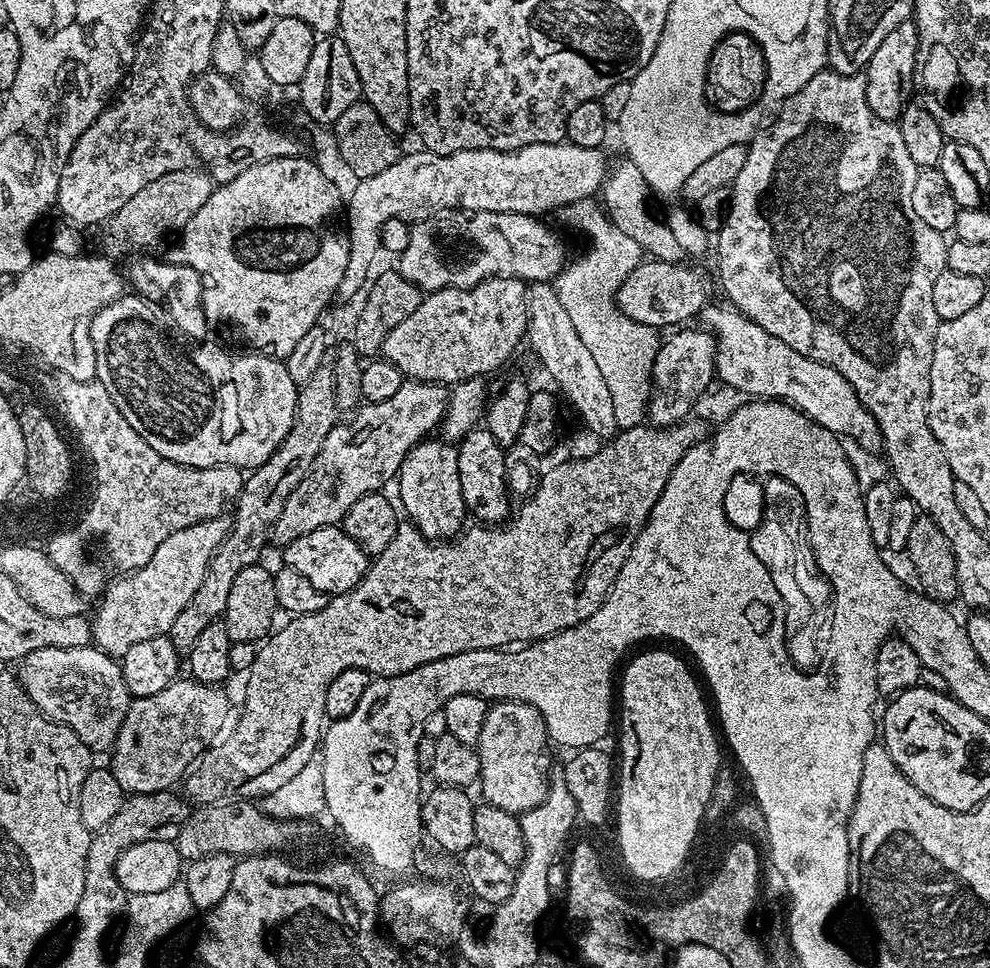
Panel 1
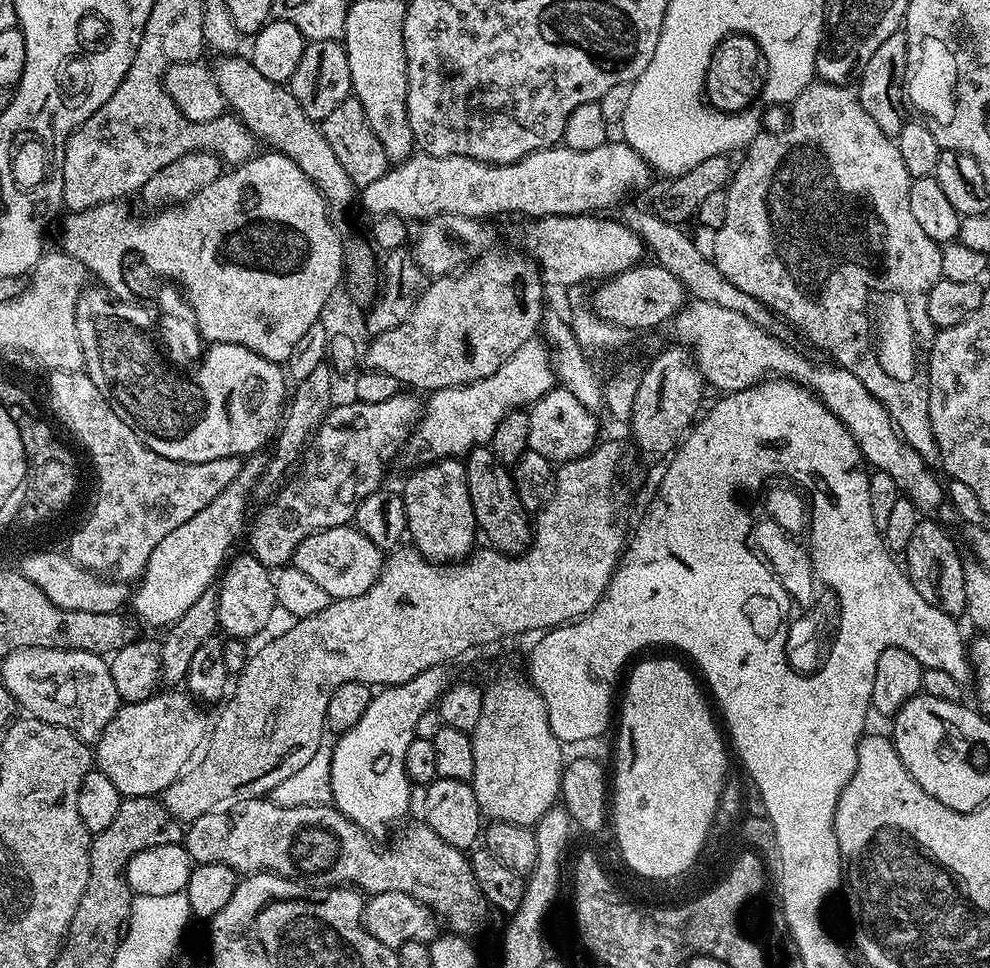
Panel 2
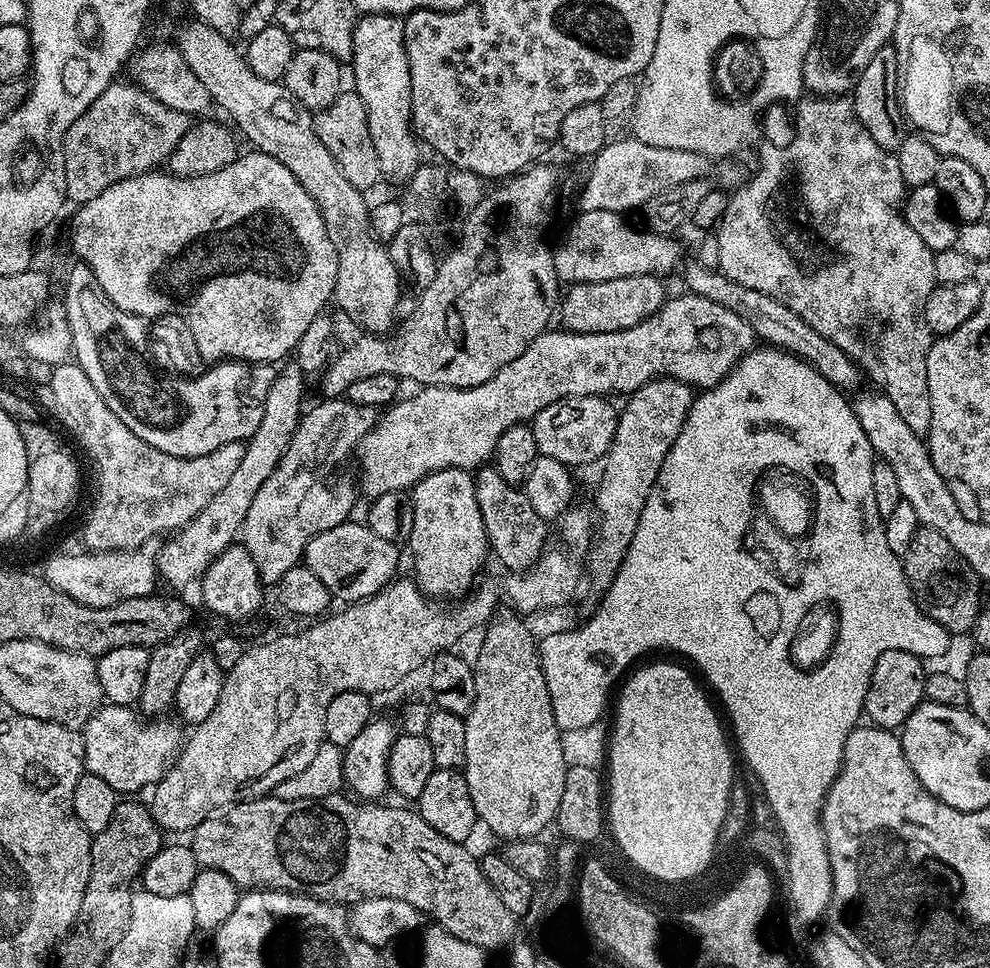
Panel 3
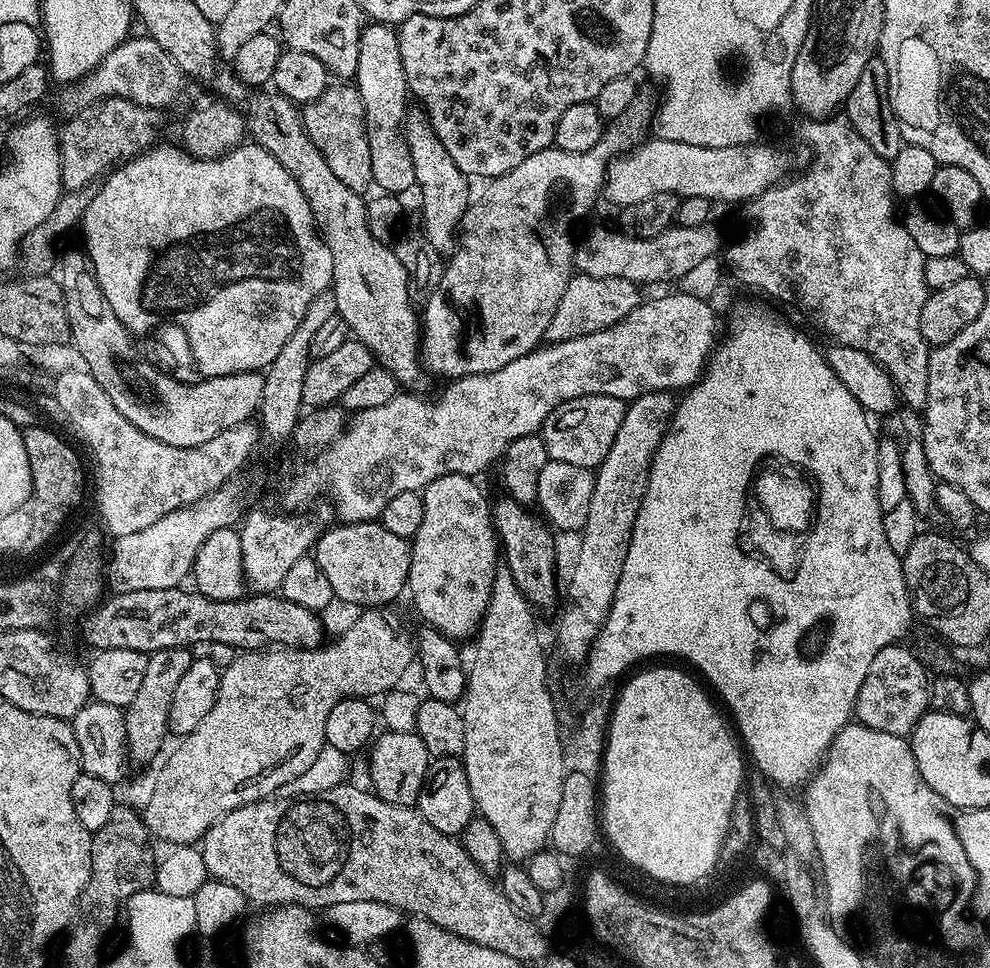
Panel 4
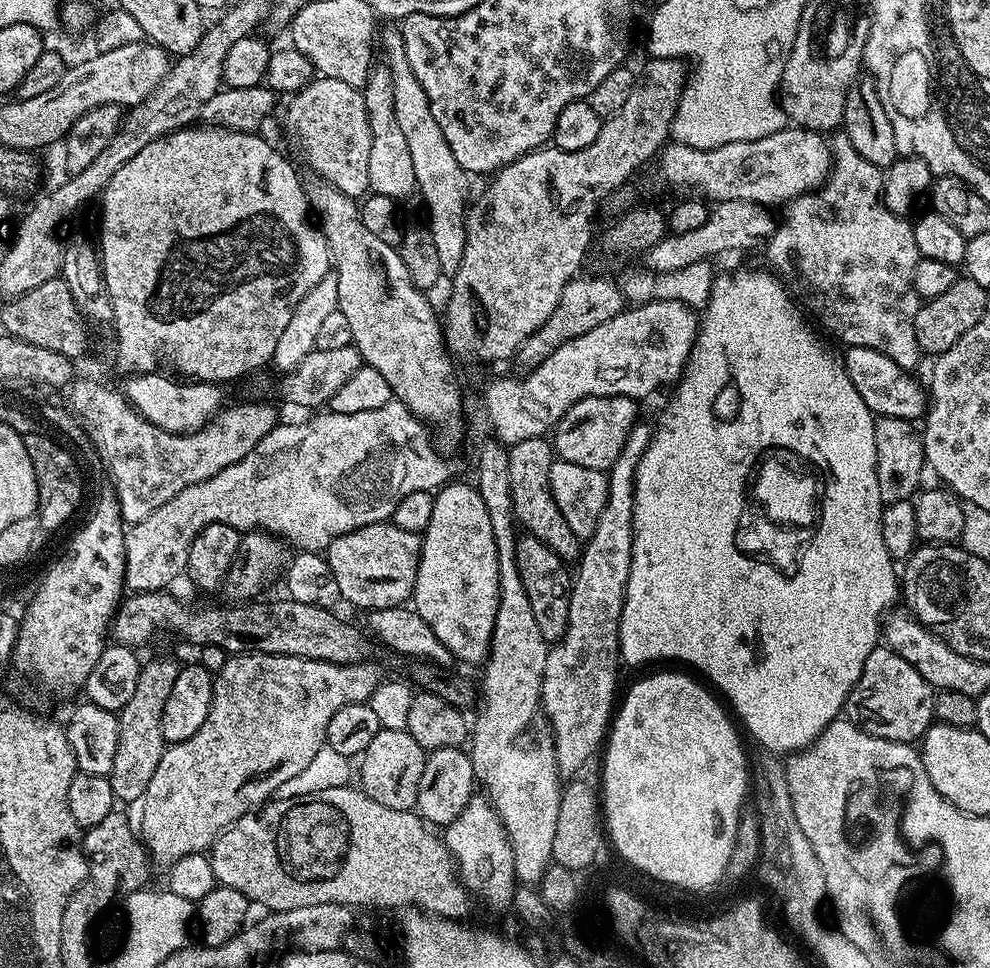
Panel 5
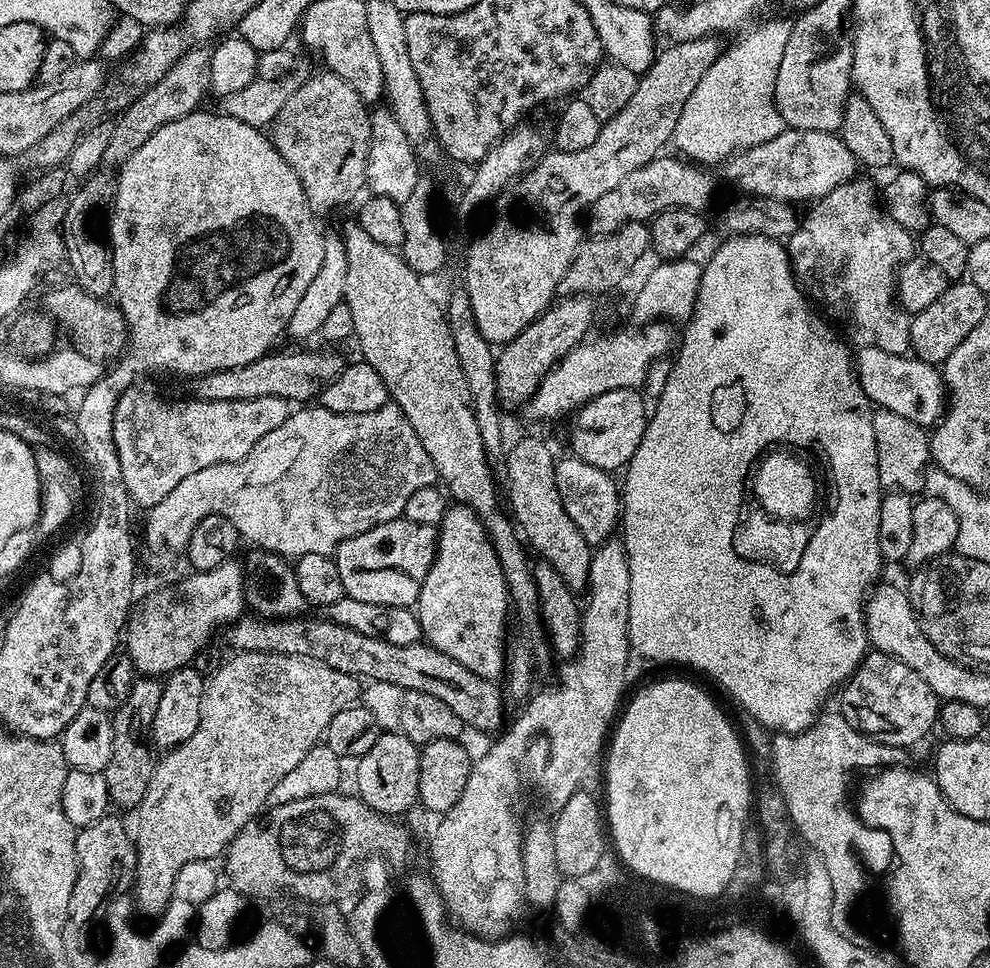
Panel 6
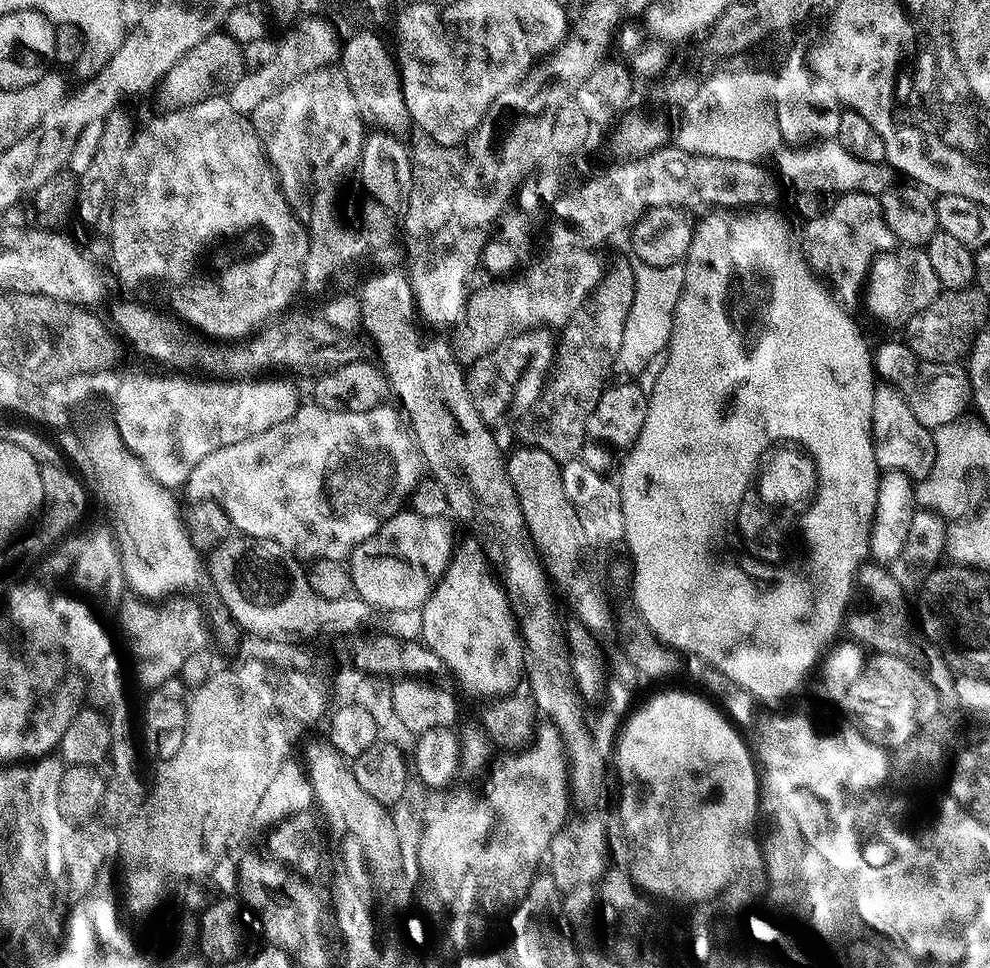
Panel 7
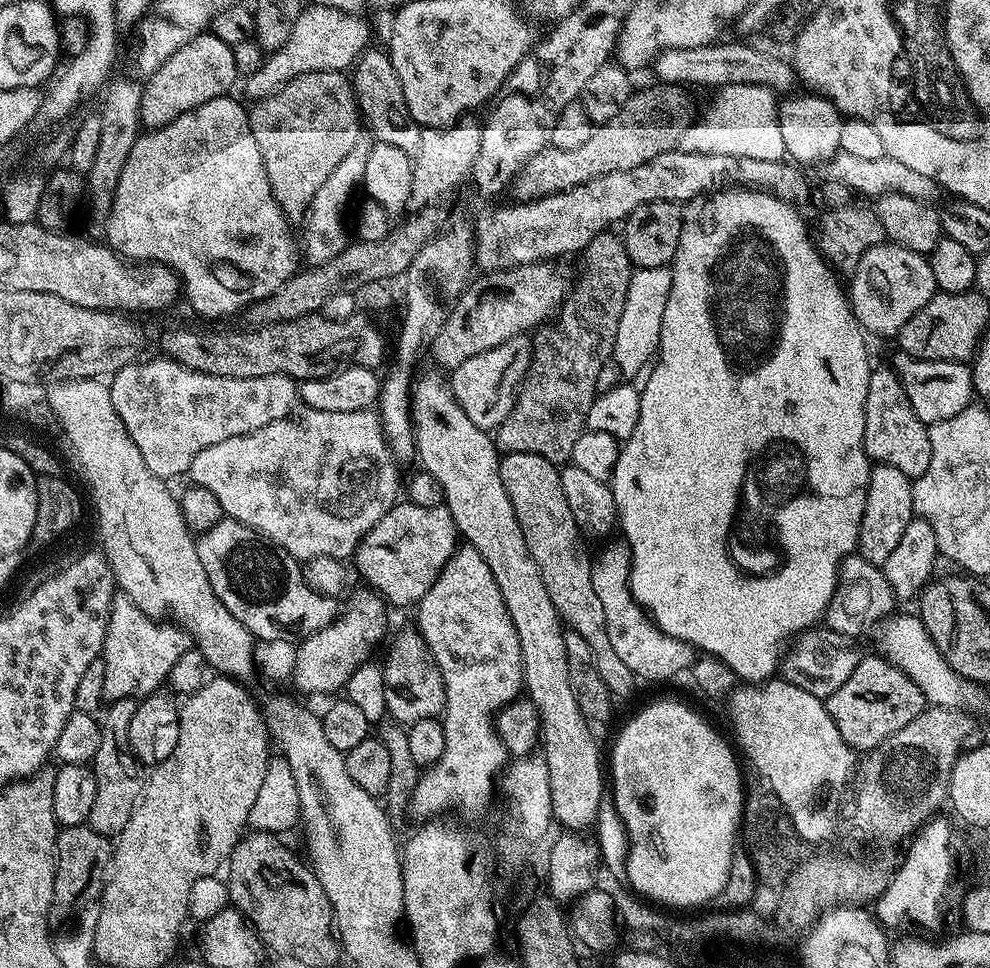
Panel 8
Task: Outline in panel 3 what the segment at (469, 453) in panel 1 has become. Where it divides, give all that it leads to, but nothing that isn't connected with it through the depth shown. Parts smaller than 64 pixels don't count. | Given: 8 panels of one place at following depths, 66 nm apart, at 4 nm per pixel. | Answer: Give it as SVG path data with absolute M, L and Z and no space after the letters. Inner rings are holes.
M481 466L474 472L474 494L478 498L478 510L482 510L488 547L495 559L497 556L512 574L526 572L538 563L546 551L544 539L550 524L530 506L530 498L526 498L523 487L506 482L495 466Z

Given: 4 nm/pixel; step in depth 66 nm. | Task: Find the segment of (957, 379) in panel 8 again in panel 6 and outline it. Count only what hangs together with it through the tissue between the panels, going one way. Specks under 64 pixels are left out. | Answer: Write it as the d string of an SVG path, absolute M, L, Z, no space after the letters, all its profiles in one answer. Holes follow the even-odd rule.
M862 347L855 353L854 367L863 392L875 407L892 410L923 428L935 427L944 415L947 385L943 373L935 365L910 354L887 354L878 347Z

